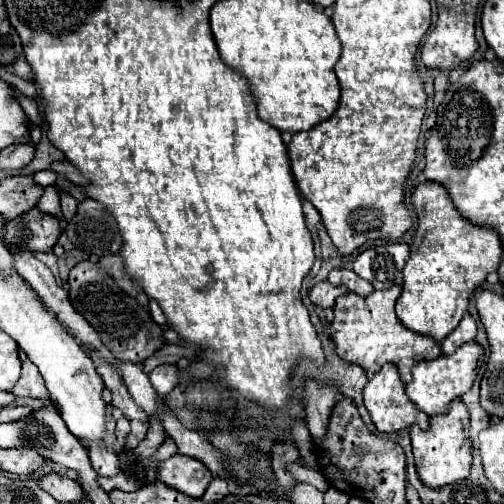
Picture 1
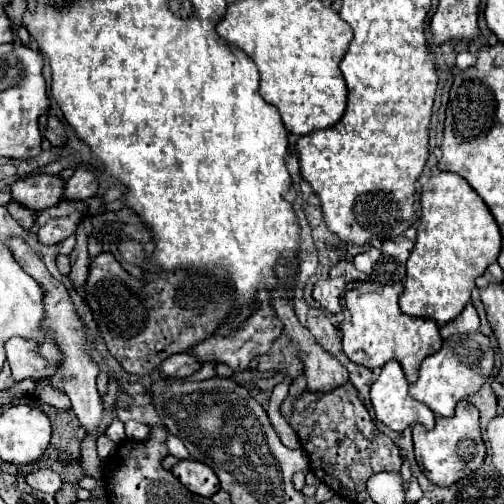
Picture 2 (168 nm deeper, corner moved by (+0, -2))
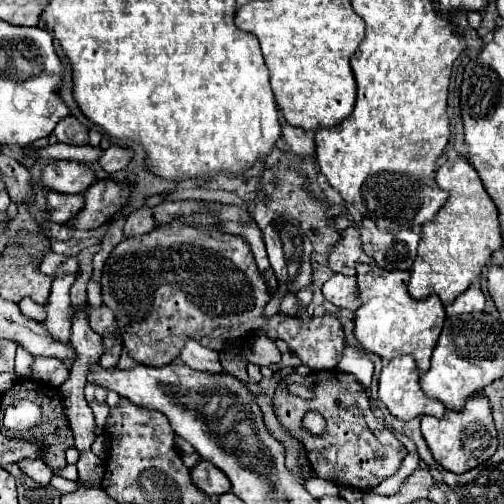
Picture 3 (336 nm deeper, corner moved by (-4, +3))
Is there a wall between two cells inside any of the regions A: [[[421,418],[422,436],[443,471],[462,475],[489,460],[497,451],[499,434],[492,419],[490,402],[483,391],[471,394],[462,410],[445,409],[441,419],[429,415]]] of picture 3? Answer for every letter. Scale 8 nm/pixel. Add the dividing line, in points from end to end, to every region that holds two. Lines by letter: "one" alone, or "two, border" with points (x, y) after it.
A: one

